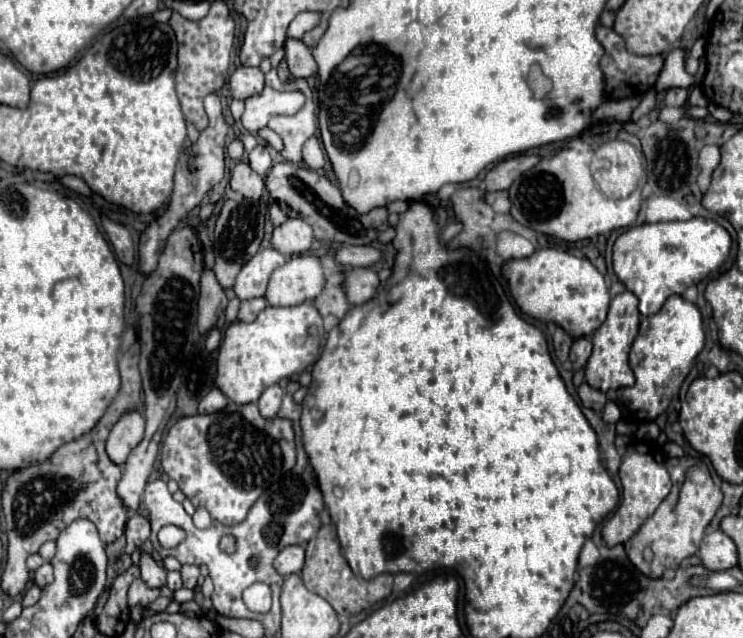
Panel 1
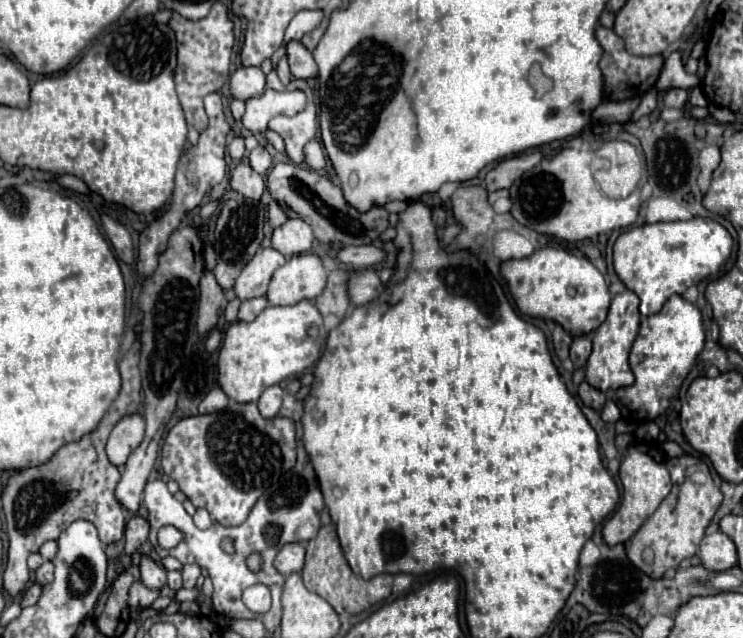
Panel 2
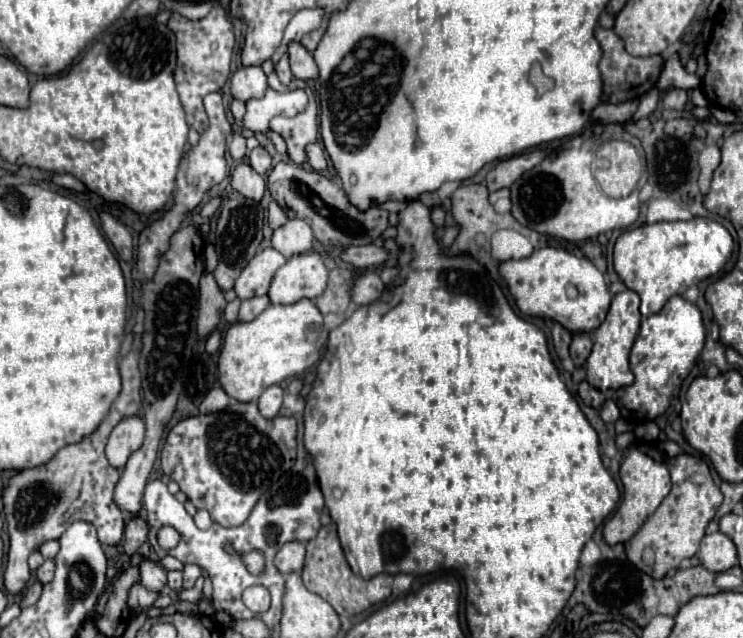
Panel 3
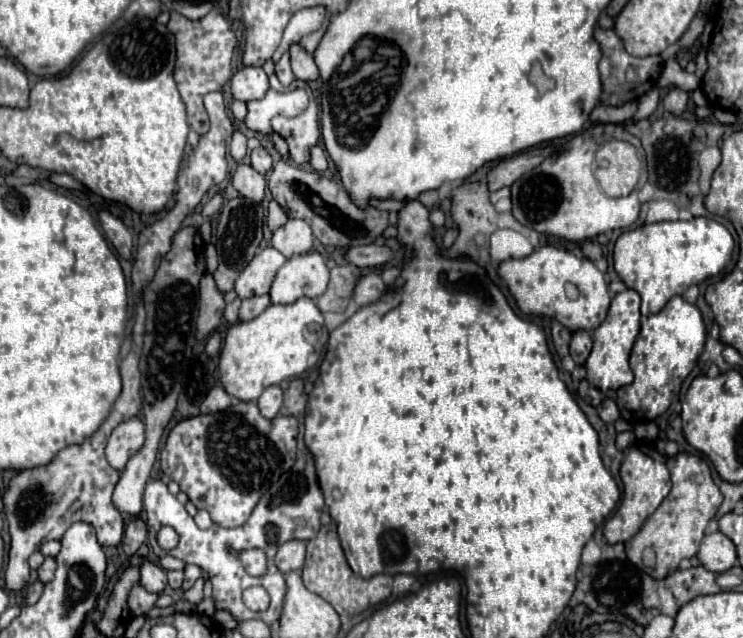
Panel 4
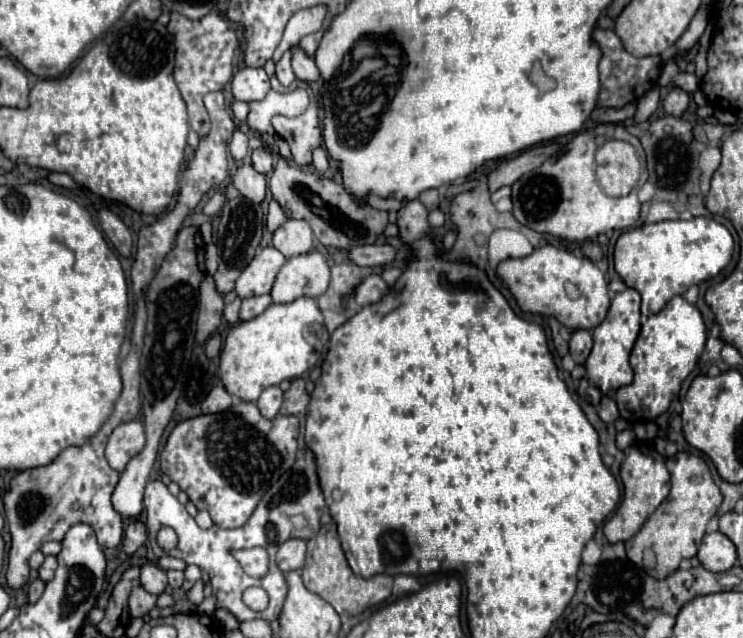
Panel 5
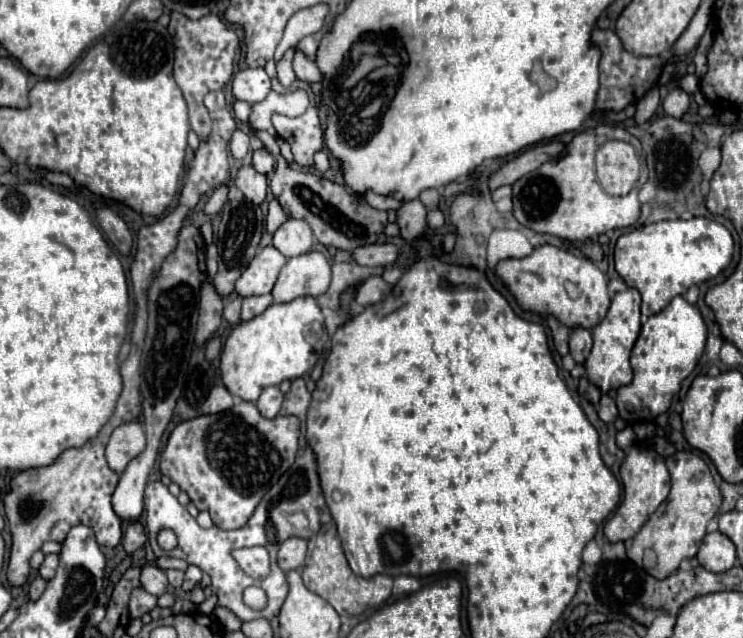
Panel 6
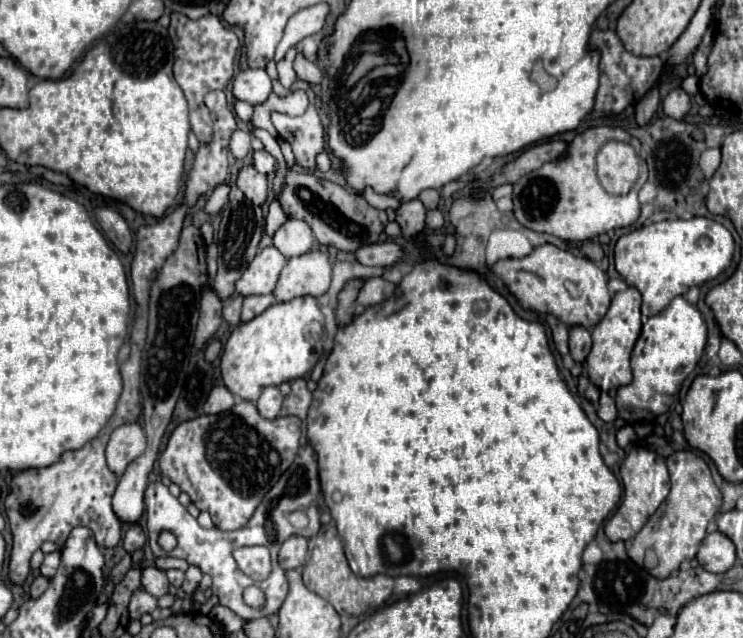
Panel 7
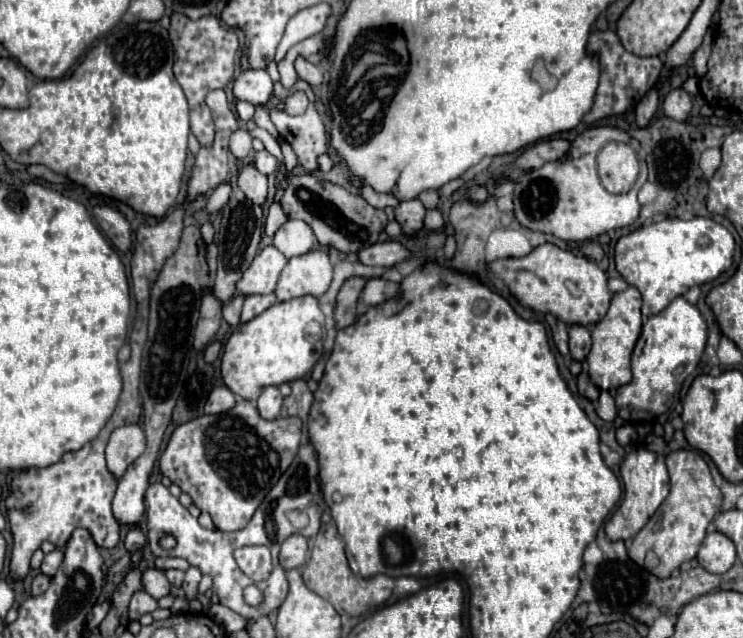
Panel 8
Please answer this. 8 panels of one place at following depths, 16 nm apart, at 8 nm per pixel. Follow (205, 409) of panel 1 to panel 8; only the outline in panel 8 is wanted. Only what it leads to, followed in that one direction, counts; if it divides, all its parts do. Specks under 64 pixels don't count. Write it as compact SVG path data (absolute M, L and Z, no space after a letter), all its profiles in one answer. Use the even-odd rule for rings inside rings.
M218 386L210 392L208 402L204 406L206 414L220 414L220 412L228 412L228 408L232 408L236 404L236 396L226 388L226 386Z

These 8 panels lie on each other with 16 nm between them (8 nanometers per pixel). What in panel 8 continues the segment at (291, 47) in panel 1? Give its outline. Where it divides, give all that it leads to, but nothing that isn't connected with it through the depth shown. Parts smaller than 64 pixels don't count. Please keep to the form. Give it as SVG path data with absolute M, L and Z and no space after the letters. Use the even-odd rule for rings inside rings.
M298 58L298 60L296 60L296 72L298 72L298 76L300 76L302 80L306 80L306 82L312 84L312 86L320 86L322 80L324 80L322 72L318 70L318 66L310 64L310 62L304 60L304 58Z

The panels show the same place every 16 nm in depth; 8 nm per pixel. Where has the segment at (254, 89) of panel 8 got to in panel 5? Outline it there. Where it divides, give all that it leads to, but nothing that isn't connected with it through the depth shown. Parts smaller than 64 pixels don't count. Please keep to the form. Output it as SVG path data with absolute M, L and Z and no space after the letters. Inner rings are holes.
M244 68L232 78L232 94L236 100L256 102L264 100L270 92L270 78L264 68Z

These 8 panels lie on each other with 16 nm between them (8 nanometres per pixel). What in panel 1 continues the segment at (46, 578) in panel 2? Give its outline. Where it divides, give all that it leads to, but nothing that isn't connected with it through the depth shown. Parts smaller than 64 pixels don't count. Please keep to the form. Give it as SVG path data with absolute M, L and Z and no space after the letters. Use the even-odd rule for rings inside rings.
M44 562L36 572L34 572L34 582L40 586L40 588L44 588L46 584L50 584L54 580L54 576L52 576L52 564L50 562Z

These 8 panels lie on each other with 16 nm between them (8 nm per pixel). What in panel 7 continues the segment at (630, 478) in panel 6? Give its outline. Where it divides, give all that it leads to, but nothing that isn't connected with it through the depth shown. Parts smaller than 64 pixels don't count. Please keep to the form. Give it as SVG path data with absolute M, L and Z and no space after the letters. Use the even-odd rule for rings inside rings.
M632 448L626 454L620 466L620 476L624 482L624 500L604 526L604 532L612 542L634 538L670 492L670 478L668 478L664 456L646 448Z

